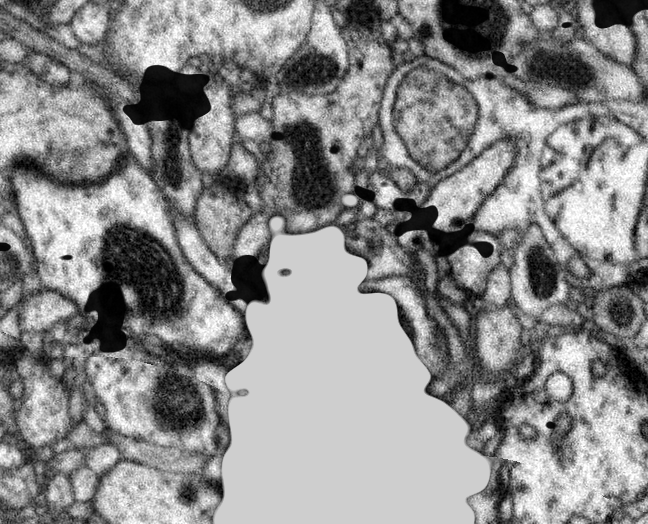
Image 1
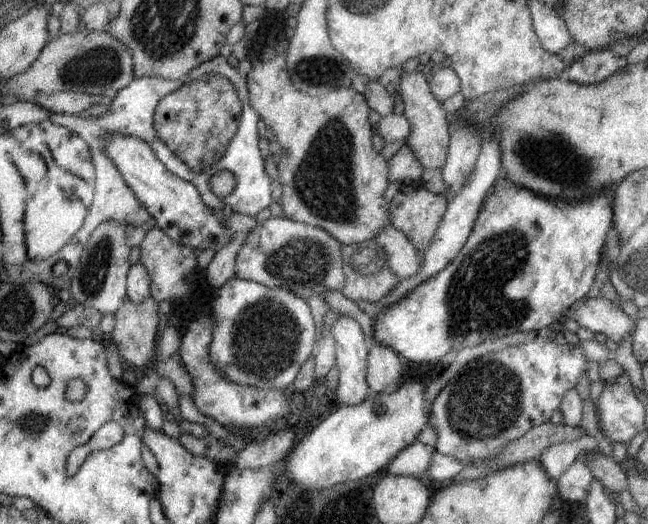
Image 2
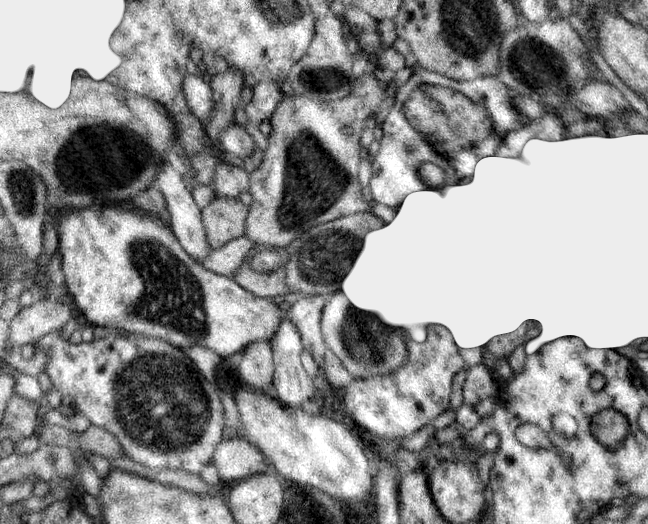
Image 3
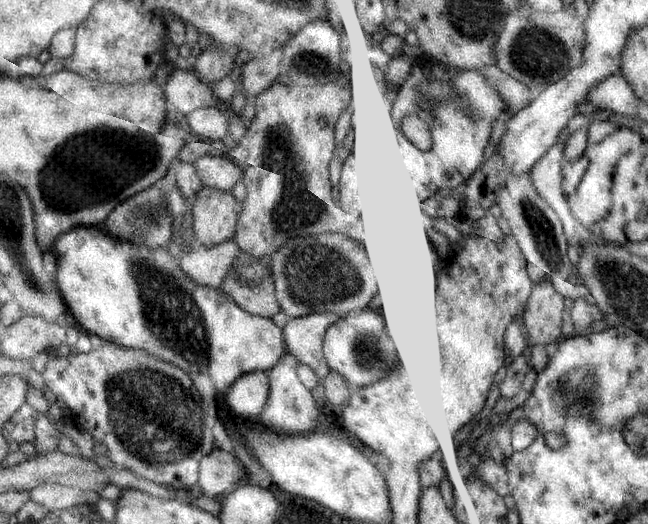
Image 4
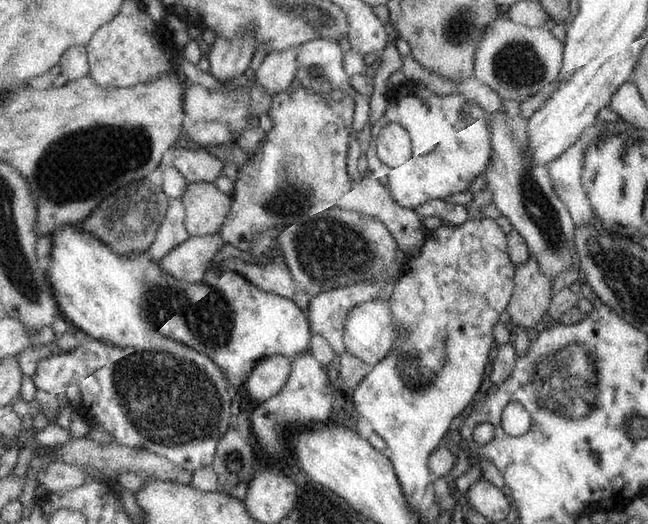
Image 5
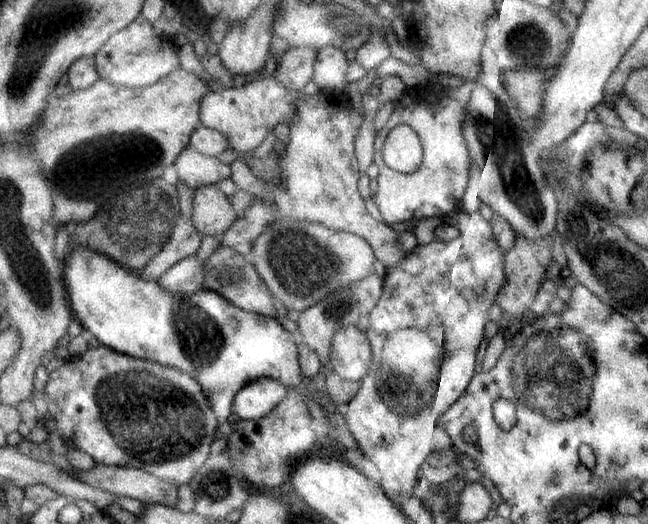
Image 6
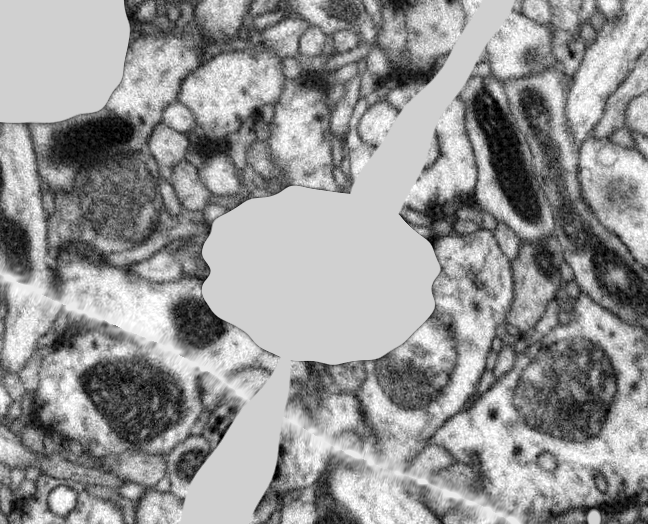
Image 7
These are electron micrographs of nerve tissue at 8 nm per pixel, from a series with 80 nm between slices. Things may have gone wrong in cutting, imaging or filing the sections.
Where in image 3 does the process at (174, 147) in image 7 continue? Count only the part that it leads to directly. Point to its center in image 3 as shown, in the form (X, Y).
(230, 180)

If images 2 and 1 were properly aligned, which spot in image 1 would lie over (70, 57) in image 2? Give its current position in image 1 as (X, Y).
(565, 54)

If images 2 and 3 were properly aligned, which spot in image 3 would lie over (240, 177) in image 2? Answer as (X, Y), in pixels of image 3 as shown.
(403, 169)

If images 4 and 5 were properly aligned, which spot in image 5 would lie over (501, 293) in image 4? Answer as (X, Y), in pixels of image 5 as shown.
(483, 286)

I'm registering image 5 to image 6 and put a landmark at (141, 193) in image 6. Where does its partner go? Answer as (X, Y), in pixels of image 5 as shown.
(129, 187)

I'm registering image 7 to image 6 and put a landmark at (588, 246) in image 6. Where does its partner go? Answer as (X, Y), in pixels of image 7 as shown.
(594, 263)

